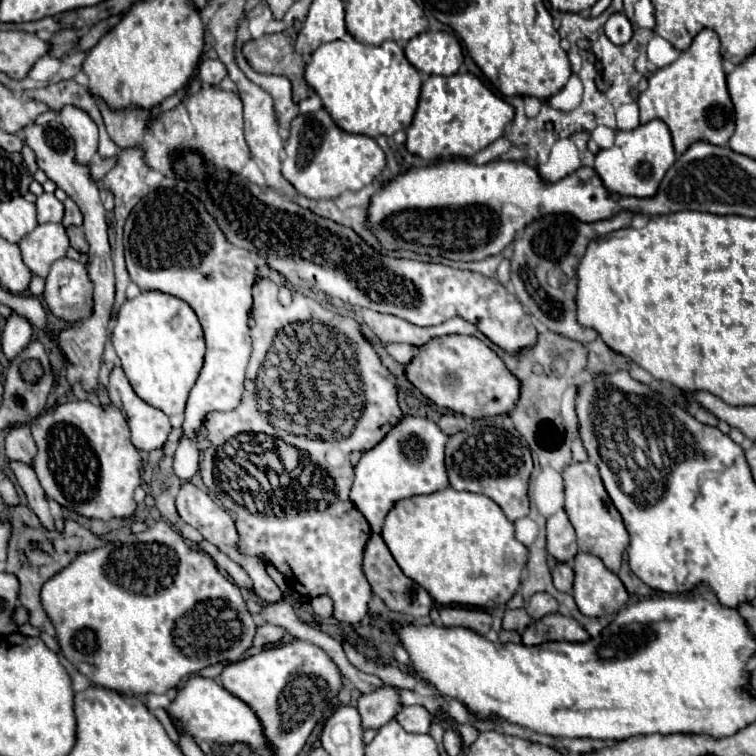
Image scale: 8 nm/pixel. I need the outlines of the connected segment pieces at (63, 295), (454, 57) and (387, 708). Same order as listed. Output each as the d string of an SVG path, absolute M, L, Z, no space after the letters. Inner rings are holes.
M61 258L51 266L45 286L45 302L49 310L67 324L83 320L93 308L93 284L81 262Z
M421 32L407 42L405 56L423 74L451 76L463 64L461 44L449 32Z
M381 686L371 694L361 694L357 700L361 728L377 730L385 726L397 714L397 708L401 708L401 702L393 686Z

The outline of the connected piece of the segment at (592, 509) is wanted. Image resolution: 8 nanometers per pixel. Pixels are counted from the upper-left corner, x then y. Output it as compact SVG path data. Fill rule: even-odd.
M589 460L569 464L563 470L563 480L565 480L565 512L567 512L571 524L577 532L579 550L599 556L611 572L617 572L619 566L621 566L623 552L629 544L629 534L623 526L621 514L617 512L617 508L613 506L607 490L603 488L597 466Z

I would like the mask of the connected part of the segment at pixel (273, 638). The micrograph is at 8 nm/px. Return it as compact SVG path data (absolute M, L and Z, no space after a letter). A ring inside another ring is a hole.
M263 624L263 626L257 628L253 646L255 646L255 648L263 648L263 646L267 646L267 644L277 644L285 634L287 634L287 632L285 632L285 628L281 628L281 626Z

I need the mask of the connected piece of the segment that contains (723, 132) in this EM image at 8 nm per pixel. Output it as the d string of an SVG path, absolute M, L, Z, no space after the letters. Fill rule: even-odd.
M701 30L693 38L693 44L681 52L673 64L651 74L649 86L639 94L637 104L641 110L641 124L659 118L669 126L677 156L697 140L725 146L735 132L735 114L727 92L725 70L721 64L719 36L713 30Z

